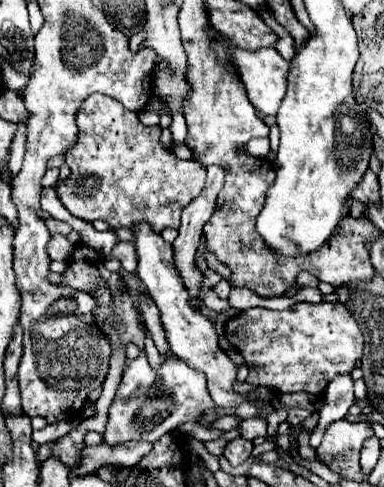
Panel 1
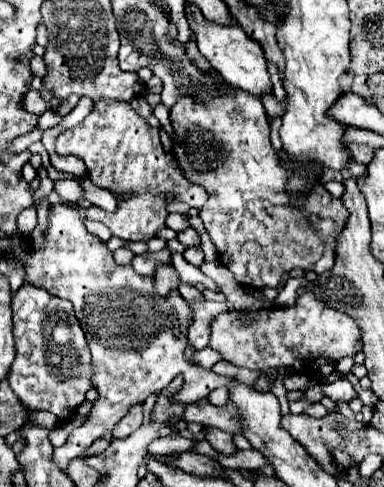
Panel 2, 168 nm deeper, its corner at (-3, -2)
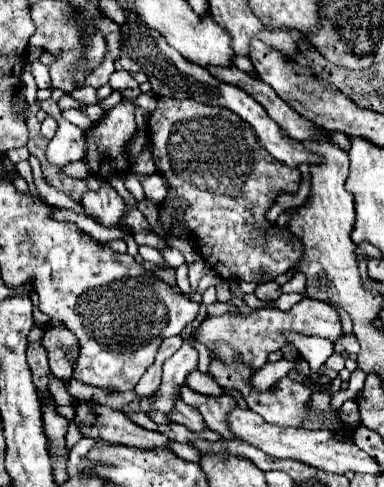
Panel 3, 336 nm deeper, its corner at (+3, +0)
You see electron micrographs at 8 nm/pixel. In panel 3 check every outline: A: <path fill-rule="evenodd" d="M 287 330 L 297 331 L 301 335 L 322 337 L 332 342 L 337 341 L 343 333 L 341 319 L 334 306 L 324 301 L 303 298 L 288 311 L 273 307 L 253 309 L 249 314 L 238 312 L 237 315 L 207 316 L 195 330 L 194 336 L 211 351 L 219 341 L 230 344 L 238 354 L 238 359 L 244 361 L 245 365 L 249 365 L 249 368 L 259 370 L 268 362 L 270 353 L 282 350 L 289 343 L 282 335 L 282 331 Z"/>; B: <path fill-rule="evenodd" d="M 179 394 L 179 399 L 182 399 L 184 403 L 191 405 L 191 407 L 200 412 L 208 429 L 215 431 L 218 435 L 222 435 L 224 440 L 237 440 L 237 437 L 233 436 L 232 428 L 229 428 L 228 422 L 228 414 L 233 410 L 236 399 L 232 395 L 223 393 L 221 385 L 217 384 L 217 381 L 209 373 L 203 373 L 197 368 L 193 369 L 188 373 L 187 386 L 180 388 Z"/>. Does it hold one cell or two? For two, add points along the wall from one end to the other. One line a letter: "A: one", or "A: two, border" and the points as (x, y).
A: one
B: two, border (186, 386), (204, 394), (218, 395), (223, 393)

